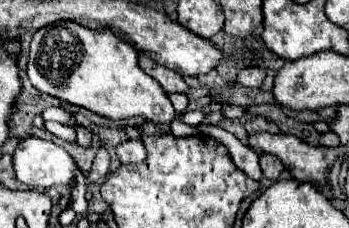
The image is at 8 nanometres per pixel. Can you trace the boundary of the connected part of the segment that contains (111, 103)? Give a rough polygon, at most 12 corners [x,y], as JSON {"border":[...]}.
{"border":[[36,30],[34,88],[100,116],[172,122],[168,94],[112,30]]}

